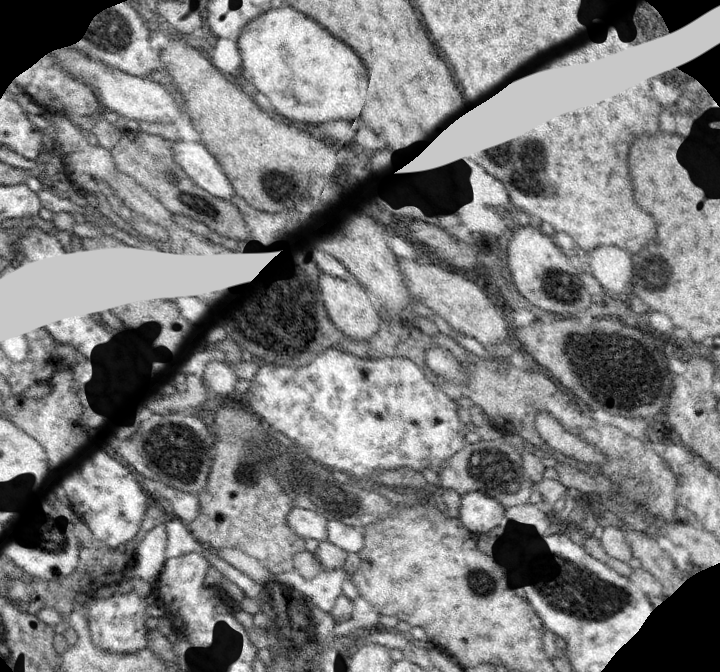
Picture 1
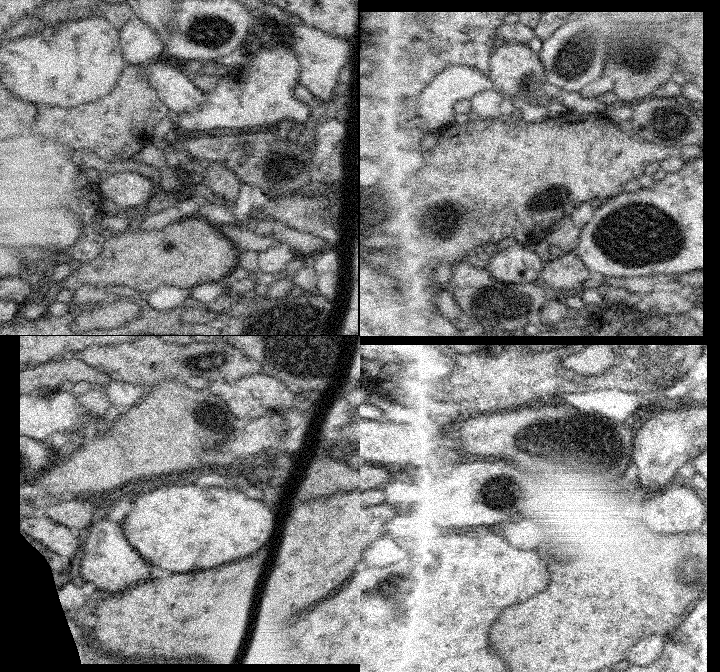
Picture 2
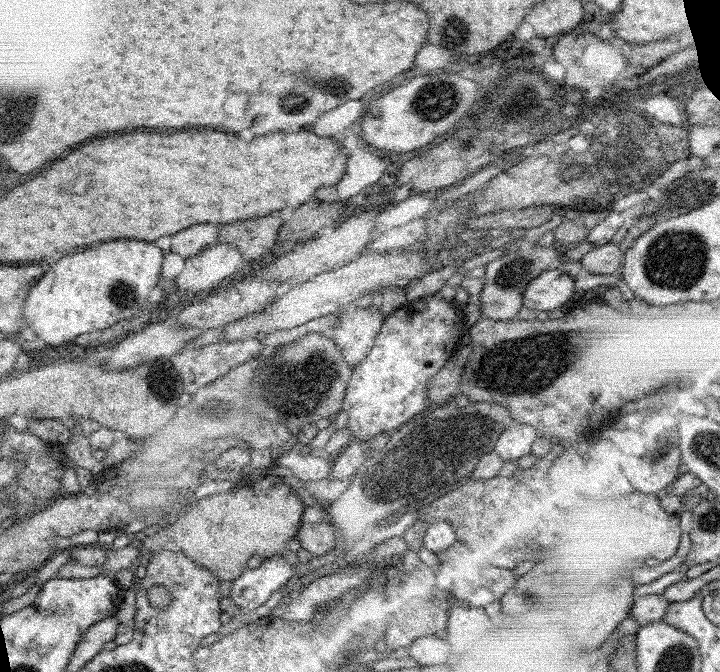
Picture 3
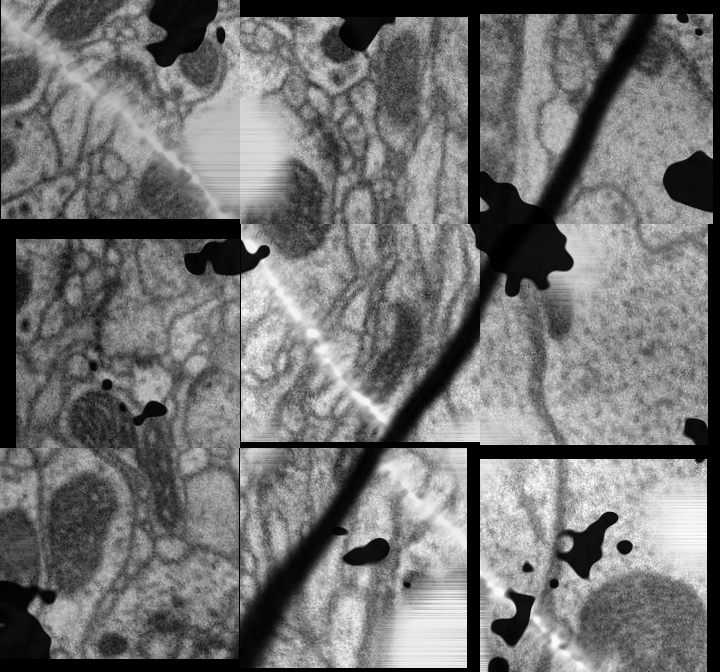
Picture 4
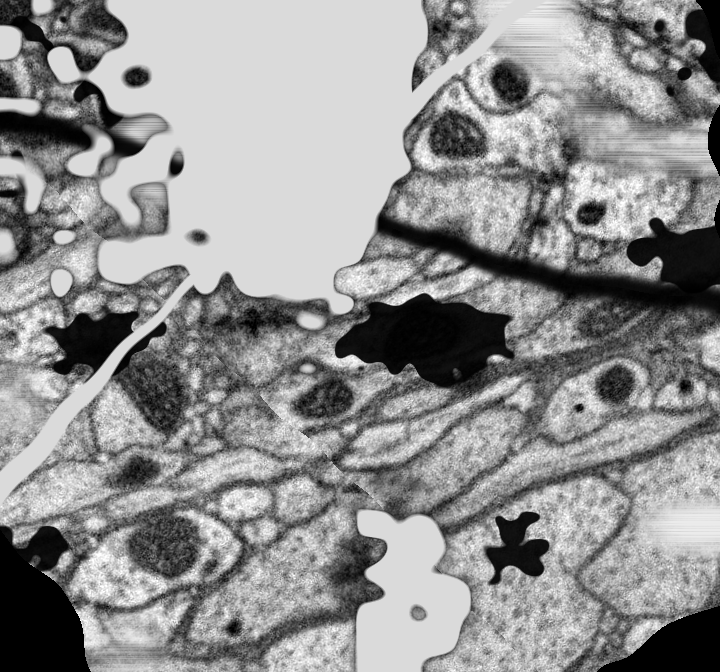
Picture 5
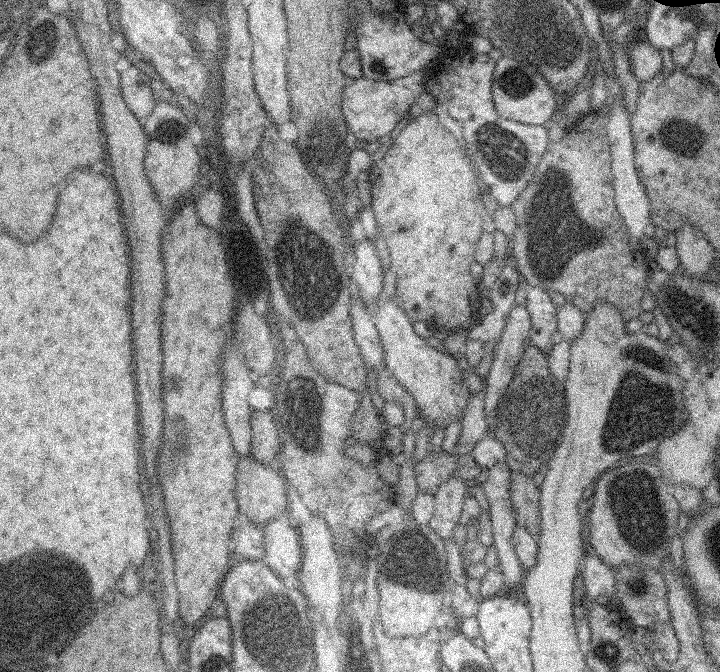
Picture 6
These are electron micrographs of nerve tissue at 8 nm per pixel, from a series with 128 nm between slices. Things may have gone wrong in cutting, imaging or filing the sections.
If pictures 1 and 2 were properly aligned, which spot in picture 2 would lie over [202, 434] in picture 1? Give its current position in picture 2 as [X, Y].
[298, 202]

